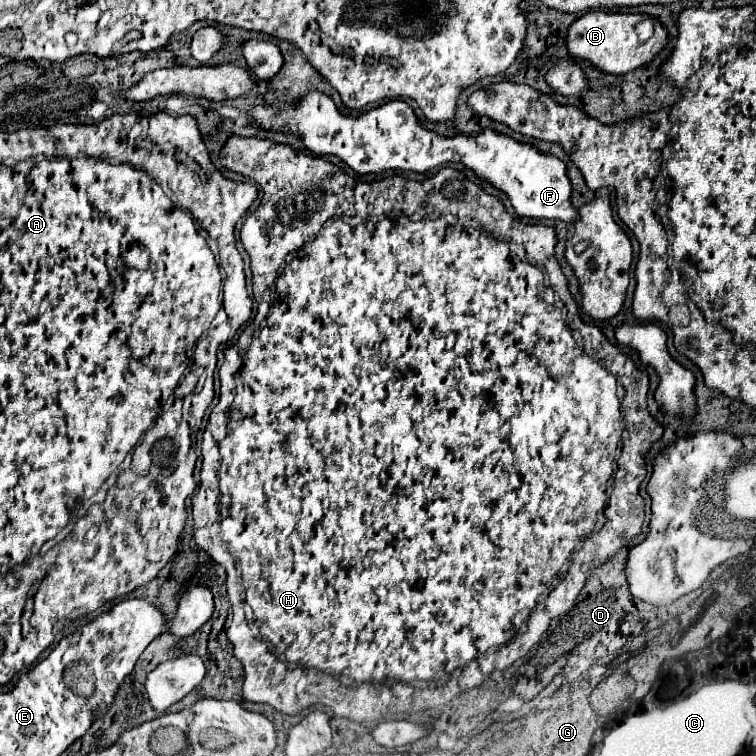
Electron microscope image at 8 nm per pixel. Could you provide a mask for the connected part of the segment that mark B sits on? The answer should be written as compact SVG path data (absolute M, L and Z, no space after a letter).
M590 10L582 18L578 18L572 28L568 30L568 50L578 60L588 60L596 68L608 72L608 74L626 74L634 68L640 68L658 56L666 44L668 44L668 32L658 22L656 32L650 40L640 42L636 34L638 22L644 20L644 14L632 14L632 12L602 12L602 10Z

